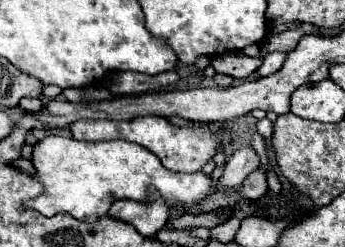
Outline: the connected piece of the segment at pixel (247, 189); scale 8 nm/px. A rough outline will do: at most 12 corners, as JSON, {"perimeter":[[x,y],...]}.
{"perimeter":[[262,168],[241,185],[239,197],[261,198],[268,188]]}

